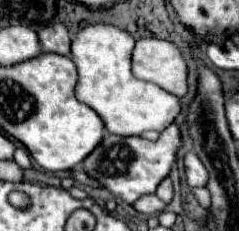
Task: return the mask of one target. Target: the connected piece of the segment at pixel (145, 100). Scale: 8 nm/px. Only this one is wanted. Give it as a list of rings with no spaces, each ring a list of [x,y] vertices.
[[[94,24],[76,32],[70,48],[70,58],[78,68],[76,98],[88,104],[104,122],[110,134],[118,136],[138,136],[144,130],[166,130],[180,112],[180,102],[176,96],[166,94],[150,82],[142,82],[130,72],[130,56],[134,48],[134,38],[112,26]]]

